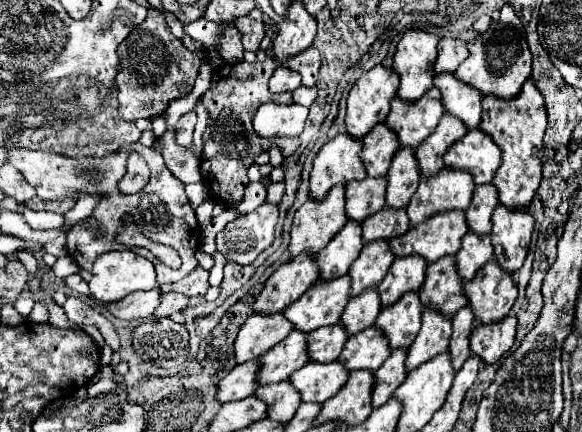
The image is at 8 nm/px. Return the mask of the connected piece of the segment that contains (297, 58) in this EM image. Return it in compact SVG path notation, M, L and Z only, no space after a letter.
M308 47L306 51L290 57L286 61L286 67L298 71L302 75L304 87L314 87L318 79L318 67L320 67L320 53L316 47Z

